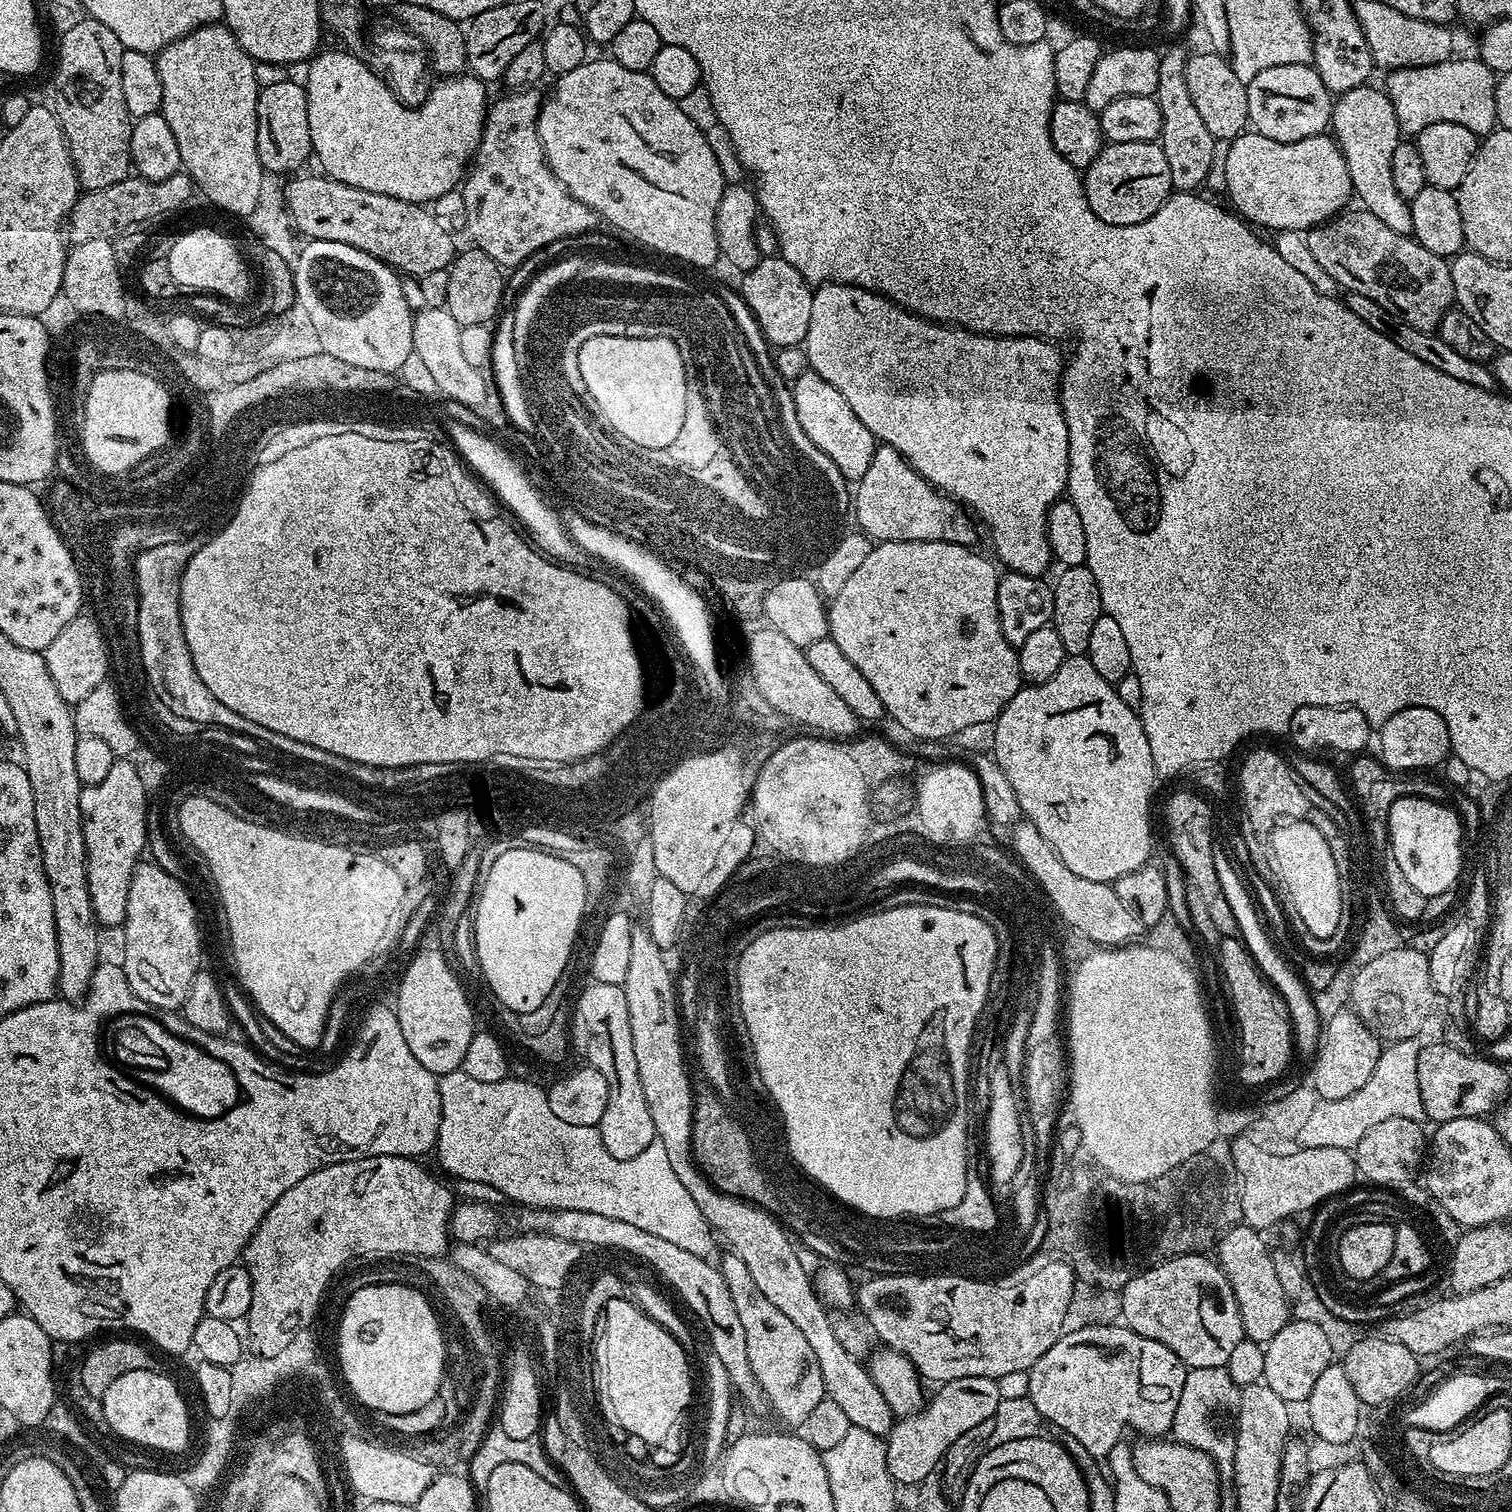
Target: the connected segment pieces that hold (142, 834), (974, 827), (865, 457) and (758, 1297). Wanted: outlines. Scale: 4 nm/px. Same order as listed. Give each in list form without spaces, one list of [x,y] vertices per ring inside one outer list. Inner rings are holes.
[[[116,758],[110,772],[97,785],[81,787],[80,809],[84,815],[84,837],[88,851],[88,889],[92,908],[96,911],[97,921],[108,928],[123,925],[126,918],[126,900],[130,898],[130,878],[137,864],[141,863],[148,842],[147,814],[150,799],[141,792],[137,771],[133,771],[127,760]]]
[[[932,762],[928,769],[916,781],[916,807],[914,814],[916,823],[922,828],[923,833],[939,842],[966,843],[970,839],[981,835],[984,824],[987,825],[988,819],[985,814],[985,800],[981,790],[981,783],[978,782],[976,773],[969,765],[940,764],[944,762]]]
[[[811,370],[791,381],[790,391],[794,410],[798,414],[798,426],[806,430],[806,438],[810,438],[810,442],[814,442],[814,446],[818,446],[818,450],[822,450],[822,454],[826,454],[826,458],[838,466],[846,481],[859,482],[870,467],[870,458],[874,458],[878,441],[870,430],[866,430],[866,426],[862,426],[850,402],[846,402],[846,398],[842,398],[842,394],[838,394],[838,390],[826,382],[826,378]]]
[[[733,1254],[726,1256],[724,1261],[719,1261],[718,1267],[738,1310],[738,1318],[742,1326],[746,1326],[746,1351],[750,1353],[754,1378],[758,1378],[758,1386],[762,1386],[770,1412],[772,1408],[782,1423],[797,1426],[826,1398],[818,1361],[805,1335],[758,1290],[742,1259]]]

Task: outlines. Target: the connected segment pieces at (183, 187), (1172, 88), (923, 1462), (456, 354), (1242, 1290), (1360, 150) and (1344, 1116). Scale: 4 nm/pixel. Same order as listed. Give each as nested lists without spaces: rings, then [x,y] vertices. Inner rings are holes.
[[[178,171],[165,180],[145,180],[139,175],[129,175],[114,186],[102,190],[85,191],[76,200],[72,213],[66,221],[66,236],[73,245],[90,239],[113,241],[116,236],[134,228],[148,226],[155,216],[164,216],[167,212],[176,212],[188,200],[188,188],[193,187],[192,180],[183,171]]]
[[[1172,48],[1160,57],[1158,66],[1158,90],[1155,97],[1162,110],[1162,130],[1159,145],[1166,154],[1170,165],[1172,187],[1178,192],[1196,192],[1199,184],[1212,172],[1212,155],[1218,148],[1218,141],[1206,130],[1206,122],[1198,115],[1194,107],[1194,98],[1186,86],[1186,66],[1189,53],[1180,48]]]
[[[967,1376],[957,1380],[941,1383],[940,1388],[932,1396],[932,1401],[921,1412],[912,1412],[905,1420],[897,1419],[888,1432],[885,1443],[886,1466],[896,1484],[914,1484],[919,1486],[927,1476],[937,1471],[938,1465],[944,1458],[944,1453],[950,1445],[957,1441],[970,1427],[990,1418],[988,1406],[988,1388],[990,1381],[984,1376]]]
[[[423,307],[415,313],[412,322],[412,350],[418,354],[418,358],[422,358],[422,363],[430,369],[430,375],[434,377],[434,386],[437,393],[442,397],[445,396],[448,400],[457,400],[456,404],[463,406],[465,402],[478,402],[482,400],[484,394],[484,386],[480,380],[480,371],[475,370],[474,366],[466,363],[466,358],[460,349],[460,333],[461,324],[449,314],[447,307],[430,308]]]
[[[1243,1222],[1237,1224],[1218,1241],[1218,1263],[1234,1290],[1245,1337],[1263,1346],[1270,1342],[1270,1338],[1274,1338],[1274,1334],[1278,1334],[1278,1330],[1282,1330],[1282,1326],[1288,1324],[1290,1303],[1286,1294],[1282,1292],[1277,1275],[1274,1274],[1272,1252],[1264,1245],[1264,1240],[1260,1236],[1263,1235],[1257,1229],[1250,1228]]]
[[[1363,84],[1335,97],[1330,132],[1346,158],[1352,191],[1355,199],[1364,203],[1361,204],[1363,211],[1374,214],[1374,218],[1379,218],[1397,234],[1411,236],[1410,203],[1398,194],[1398,186],[1394,186],[1392,177],[1394,150],[1402,142],[1402,133],[1388,93],[1383,87],[1372,87]]]
[[[1419,1039],[1397,1040],[1389,1043],[1374,1066],[1366,1086],[1346,1098],[1320,1100],[1301,1120],[1301,1132],[1298,1137],[1300,1148],[1318,1146],[1338,1146],[1355,1149],[1356,1144],[1372,1126],[1388,1118],[1408,1118],[1417,1121],[1425,1119],[1422,1106],[1422,1094],[1418,1090],[1418,1054],[1422,1047]]]

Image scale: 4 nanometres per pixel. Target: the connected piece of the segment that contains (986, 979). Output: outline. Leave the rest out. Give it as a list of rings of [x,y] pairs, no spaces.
[[[908,905],[898,906],[897,909],[884,910],[880,914],[863,914],[846,922],[836,922],[833,928],[822,928],[826,926],[805,926],[802,928],[778,928],[771,929],[754,938],[741,954],[737,963],[737,986],[740,995],[740,1007],[738,1016],[744,1019],[744,1028],[748,1031],[748,1040],[752,1043],[752,1056],[755,1068],[760,1071],[762,1082],[767,1088],[772,1088],[774,1102],[780,1103],[782,1118],[788,1120],[788,1133],[790,1134],[790,1150],[792,1159],[800,1166],[801,1172],[820,1176],[823,1184],[828,1184],[830,1190],[835,1190],[838,1198],[852,1200],[854,1206],[875,1210],[882,1218],[917,1218],[932,1216],[936,1212],[950,1210],[950,1206],[958,1206],[963,1191],[966,1190],[966,1174],[970,1167],[968,1161],[968,1120],[970,1121],[970,1057],[972,1054],[972,1041],[977,1035],[976,1023],[980,1015],[986,1012],[987,991],[990,989],[991,974],[995,970],[996,955],[999,952],[999,942],[996,940],[994,929],[982,918],[974,914],[963,913],[961,910],[943,909],[937,906]]]

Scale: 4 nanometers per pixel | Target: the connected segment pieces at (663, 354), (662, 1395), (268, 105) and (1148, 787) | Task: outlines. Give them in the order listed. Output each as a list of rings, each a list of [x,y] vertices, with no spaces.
[[[594,337],[585,342],[581,349],[578,350],[578,364],[577,369],[582,370],[582,378],[579,383],[589,390],[589,394],[598,402],[600,409],[600,416],[605,420],[604,424],[607,427],[613,427],[618,430],[618,434],[623,439],[628,439],[634,442],[635,445],[652,447],[652,448],[665,448],[670,446],[670,442],[674,442],[679,430],[682,427],[682,418],[686,417],[686,370],[684,369],[682,356],[679,353],[678,346],[674,341],[669,340],[667,337],[644,337],[644,338],[630,338],[630,337]]]
[[[621,1298],[604,1307],[594,1359],[600,1371],[598,1392],[605,1402],[603,1415],[629,1437],[640,1432],[644,1440],[658,1442],[667,1438],[676,1424],[676,1416],[685,1408],[686,1382],[694,1374],[683,1346],[631,1299]]]
[[[286,78],[282,82],[277,82],[274,86],[266,86],[265,88],[261,88],[260,97],[258,98],[258,150],[256,151],[258,154],[258,158],[262,162],[262,166],[264,167],[265,173],[272,174],[272,172],[292,172],[295,173],[297,170],[295,168],[300,168],[304,163],[307,162],[308,156],[313,155],[312,151],[312,143],[310,142],[310,118],[308,117],[308,99],[306,98],[306,94],[304,93],[304,84],[298,82],[295,84],[292,81],[292,78]]]
[[[1087,655],[1068,656],[1062,666],[1058,666],[1058,674],[1041,684],[1028,684],[1022,686],[1010,698],[1010,702],[1000,711],[994,721],[996,733],[992,736],[992,744],[996,747],[994,758],[998,766],[1002,766],[1002,774],[1014,786],[1014,794],[1018,794],[1018,806],[1023,819],[1029,820],[1034,826],[1038,826],[1038,834],[1050,842],[1050,846],[1078,874],[1078,878],[1090,878],[1090,882],[1102,882],[1112,884],[1116,880],[1138,871],[1152,860],[1152,791],[1156,788],[1158,777],[1154,766],[1154,754],[1150,754],[1150,742],[1146,742],[1146,730],[1142,726],[1137,709],[1126,706],[1122,698],[1118,698],[1115,687],[1088,661]]]

